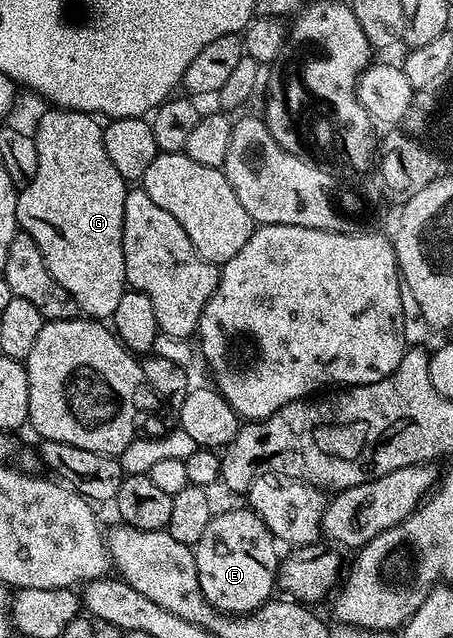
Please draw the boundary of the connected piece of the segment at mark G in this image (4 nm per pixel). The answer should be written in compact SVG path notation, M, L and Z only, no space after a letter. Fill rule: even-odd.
M49 109L33 128L37 145L37 173L18 192L16 224L41 249L49 273L77 301L80 312L96 321L110 320L117 309L124 291L128 290L125 277L125 253L123 252L123 214L125 197L129 190L128 180L117 173L109 153L105 153L104 124L96 116L83 111Z

